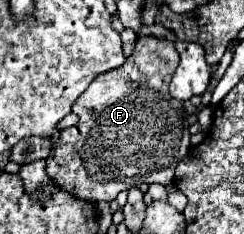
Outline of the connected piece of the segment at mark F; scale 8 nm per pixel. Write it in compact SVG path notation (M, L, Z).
M154 35L138 37L134 53L118 69L98 75L88 89L72 105L72 113L80 117L74 127L68 127L56 139L48 159L46 171L50 179L64 191L84 199L84 201L112 201L120 191L138 187L142 183L170 185L174 179L174 169L184 159L190 147L190 131L186 121L186 111L180 101L170 97L168 85L176 71L178 53L170 41L158 39Z

